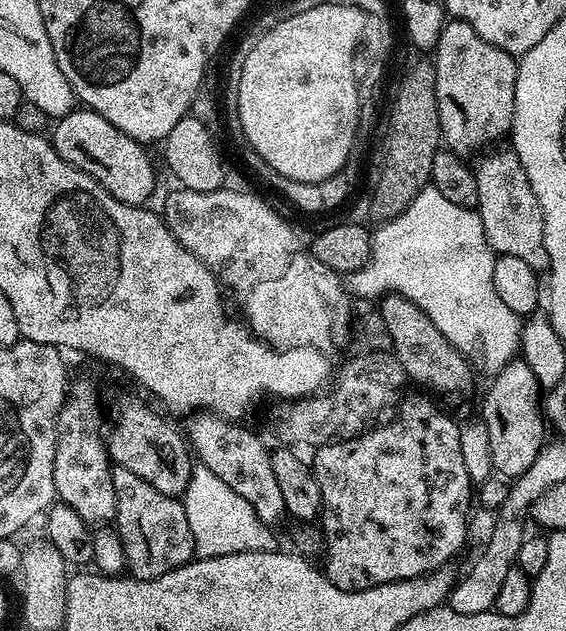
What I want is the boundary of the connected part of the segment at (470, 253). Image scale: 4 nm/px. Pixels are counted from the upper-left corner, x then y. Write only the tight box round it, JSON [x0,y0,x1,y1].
[343,185,523,373]

